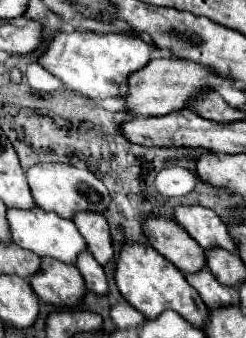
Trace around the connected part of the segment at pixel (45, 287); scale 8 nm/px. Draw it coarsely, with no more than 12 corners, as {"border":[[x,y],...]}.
{"border":[[51,257],[29,277],[39,299],[73,307],[85,293],[79,269]]}

